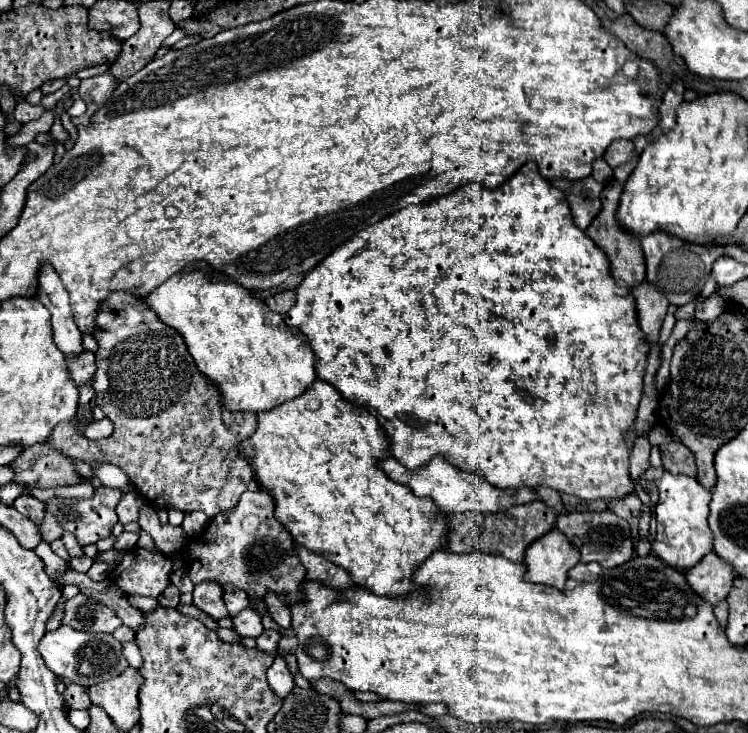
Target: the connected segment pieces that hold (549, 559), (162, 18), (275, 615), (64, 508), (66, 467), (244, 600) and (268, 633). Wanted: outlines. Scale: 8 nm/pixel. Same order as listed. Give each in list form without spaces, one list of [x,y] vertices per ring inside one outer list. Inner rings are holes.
[[[552,528],[548,534],[540,536],[526,548],[524,580],[564,590],[568,570],[576,562],[580,562],[578,548],[564,534]]]
[[[144,2],[138,6],[140,30],[122,42],[118,60],[110,66],[116,80],[126,80],[144,68],[162,46],[162,40],[172,34],[176,24],[168,14],[170,2]]]
[[[268,594],[266,596],[266,604],[270,608],[270,614],[272,614],[272,620],[280,626],[280,628],[290,628],[290,610],[276,598],[276,594]]]
[[[102,486],[88,500],[52,498],[46,502],[46,506],[48,512],[56,512],[62,528],[70,530],[78,538],[78,542],[86,546],[96,544],[98,540],[110,536],[112,526],[118,522],[114,508],[120,498],[122,498],[120,490]]]
[[[46,444],[24,448],[10,468],[14,472],[12,482],[26,488],[22,496],[30,494],[32,488],[58,488],[82,482],[72,460]]]
[[[224,584],[222,588],[224,588],[224,604],[226,604],[230,616],[236,616],[236,612],[240,612],[242,608],[246,608],[250,604],[244,590],[240,590],[240,588],[232,586],[232,584]]]
[[[264,630],[264,632],[256,638],[256,644],[258,644],[258,650],[264,650],[266,654],[276,656],[278,640],[280,640],[280,632],[278,632],[278,630]]]

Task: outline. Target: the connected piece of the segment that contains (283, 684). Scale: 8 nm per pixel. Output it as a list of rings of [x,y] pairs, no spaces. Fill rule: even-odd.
[[[276,656],[276,658],[274,658],[274,664],[268,668],[266,676],[268,676],[270,688],[272,688],[280,698],[284,698],[284,696],[294,688],[292,674],[290,674],[290,670],[288,670],[288,666],[286,666],[286,660],[284,660],[282,656]]]

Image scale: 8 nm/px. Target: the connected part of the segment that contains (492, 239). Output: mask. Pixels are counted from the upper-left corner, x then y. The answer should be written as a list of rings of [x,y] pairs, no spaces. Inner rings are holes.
[[[534,162],[524,164],[510,180],[506,180],[502,186],[498,186],[494,190],[486,190],[480,184],[464,184],[456,192],[452,192],[448,196],[442,196],[442,200],[432,200],[432,204],[424,204],[424,208],[420,208],[420,206],[404,208],[404,210],[380,220],[380,224],[374,224],[372,228],[366,228],[364,232],[358,232],[352,240],[348,240],[340,248],[336,248],[336,252],[332,252],[312,272],[308,272],[308,276],[304,278],[300,288],[296,288],[296,304],[290,308],[288,316],[284,316],[284,322],[290,328],[296,328],[296,330],[300,330],[302,334],[308,336],[310,346],[312,346],[316,358],[318,358],[318,366],[316,366],[318,378],[322,378],[324,382],[332,384],[348,402],[352,402],[356,406],[364,406],[368,410],[372,408],[370,412],[376,414],[376,418],[382,424],[386,436],[390,438],[390,454],[400,464],[404,464],[410,470],[426,466],[434,456],[442,456],[452,466],[456,466],[460,470],[466,470],[466,472],[480,474],[490,484],[494,484],[496,488],[502,488],[502,490],[506,490],[506,488],[522,488],[522,486],[530,486],[530,488],[546,486],[546,488],[552,488],[552,490],[558,490],[558,492],[564,492],[564,494],[572,494],[572,496],[578,496],[578,498],[584,498],[584,500],[624,498],[626,494],[634,492],[634,482],[628,476],[630,450],[628,450],[628,444],[626,444],[626,432],[630,430],[630,426],[636,420],[636,412],[638,412],[638,404],[640,404],[640,396],[642,396],[642,378],[644,378],[644,370],[646,370],[646,364],[648,364],[648,350],[650,350],[648,344],[646,344],[646,338],[644,338],[644,334],[642,334],[642,330],[638,326],[636,300],[634,300],[630,288],[624,286],[620,280],[616,280],[612,276],[610,262],[608,262],[606,254],[600,252],[600,248],[586,236],[584,230],[574,226],[572,212],[570,212],[570,206],[564,200],[564,194],[560,190],[556,190],[546,178],[540,176],[538,166]]]

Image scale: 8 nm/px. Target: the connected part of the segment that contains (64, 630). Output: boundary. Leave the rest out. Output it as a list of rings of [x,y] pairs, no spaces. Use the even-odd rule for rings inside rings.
[[[60,626],[52,632],[46,632],[44,638],[38,642],[38,652],[56,676],[62,676],[68,682],[80,684],[84,688],[90,688],[98,682],[106,682],[128,668],[128,662],[122,656],[122,644],[114,640],[112,634],[92,634],[74,630],[70,626]]]

